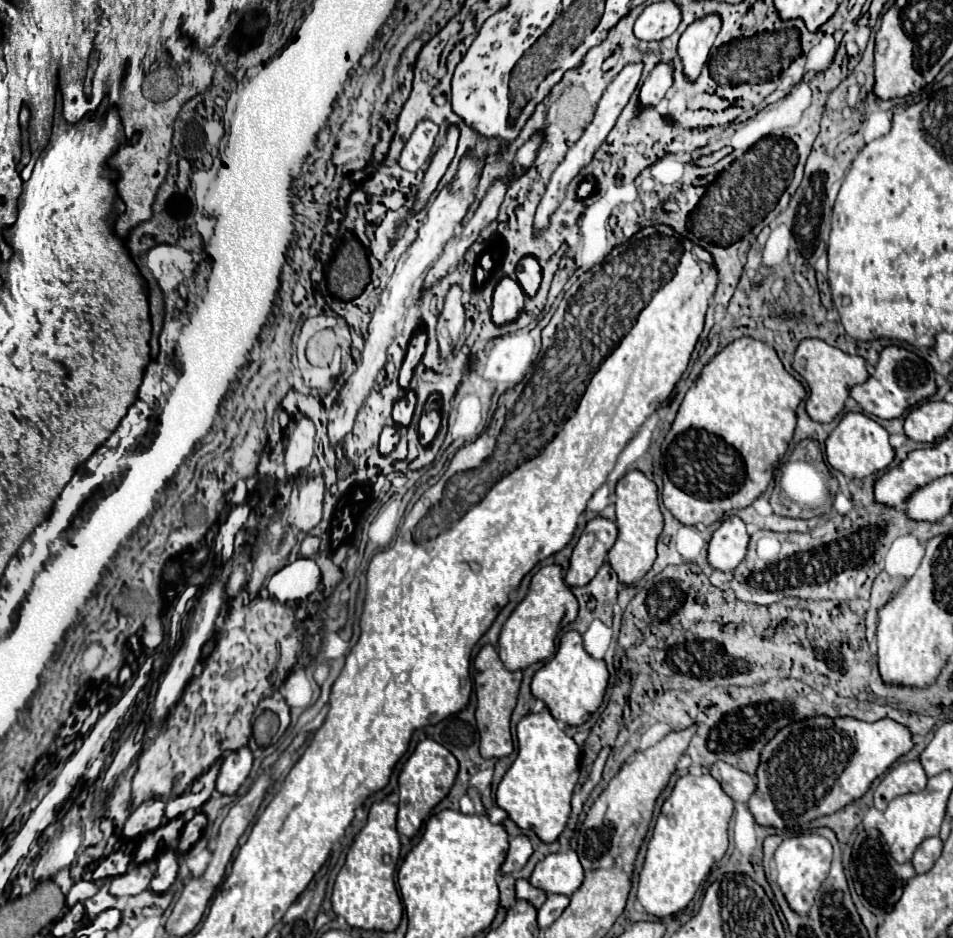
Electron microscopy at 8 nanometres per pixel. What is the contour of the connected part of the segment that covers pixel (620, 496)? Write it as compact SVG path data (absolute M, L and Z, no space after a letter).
M628 471L616 487L616 527L618 539L608 553L608 563L614 565L620 583L632 585L640 581L656 559L656 541L662 533L662 513L658 507L658 489L642 471Z

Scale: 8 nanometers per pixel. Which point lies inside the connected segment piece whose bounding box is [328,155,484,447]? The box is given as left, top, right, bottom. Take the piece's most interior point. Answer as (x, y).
(448, 210)

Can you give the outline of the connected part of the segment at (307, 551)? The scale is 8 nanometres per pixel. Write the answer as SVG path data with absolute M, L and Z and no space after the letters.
M306 535L302 545L300 545L300 557L314 557L318 553L318 547L320 547L320 539L318 537L312 537L312 535Z

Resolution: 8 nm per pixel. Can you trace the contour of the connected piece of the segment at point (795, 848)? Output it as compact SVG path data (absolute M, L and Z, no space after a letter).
M802 833L796 837L786 837L774 853L774 863L778 871L778 887L784 893L790 909L798 915L806 915L814 903L814 897L826 879L832 861L832 845L826 837L818 833Z

